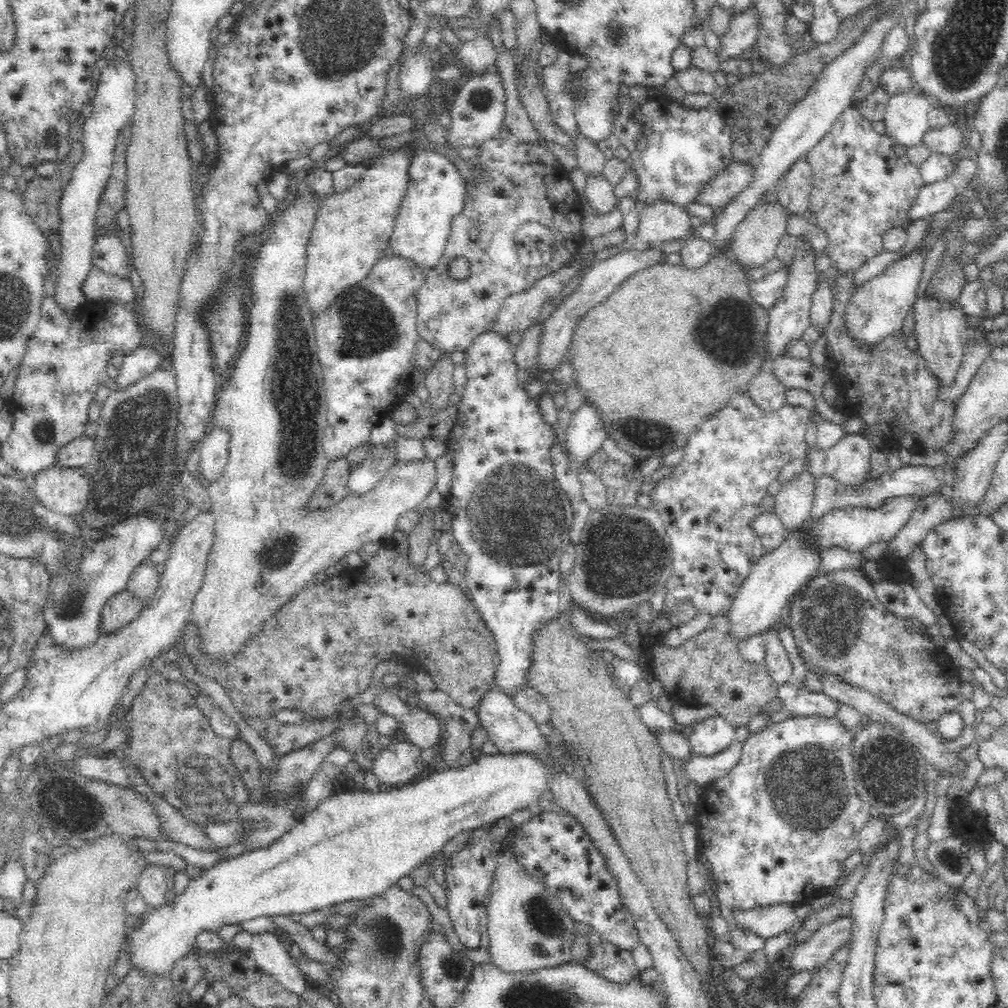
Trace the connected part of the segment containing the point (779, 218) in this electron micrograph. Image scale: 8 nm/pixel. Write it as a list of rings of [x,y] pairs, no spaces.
[[[767,202],[757,206],[742,220],[740,228],[734,232],[734,242],[730,246],[729,255],[744,272],[750,273],[753,268],[763,267],[775,256],[778,239],[785,233],[786,216],[788,212],[779,203]]]

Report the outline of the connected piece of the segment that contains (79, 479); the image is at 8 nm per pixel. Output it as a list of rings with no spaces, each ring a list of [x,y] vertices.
[[[57,464],[34,479],[32,490],[48,510],[71,516],[87,507],[91,486],[84,468]]]

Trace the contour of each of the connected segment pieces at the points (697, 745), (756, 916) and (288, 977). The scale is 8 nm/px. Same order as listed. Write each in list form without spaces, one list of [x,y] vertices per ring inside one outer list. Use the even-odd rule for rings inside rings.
[[[712,713],[691,726],[692,730],[685,739],[690,751],[702,756],[712,756],[726,750],[736,738],[736,728],[718,714]]]
[[[770,904],[748,911],[737,911],[734,914],[736,925],[748,927],[764,939],[772,938],[789,930],[798,920],[794,908],[797,904]]]
[[[269,933],[254,934],[250,951],[254,964],[286,990],[302,994],[309,987],[305,974],[293,963],[278,936]]]

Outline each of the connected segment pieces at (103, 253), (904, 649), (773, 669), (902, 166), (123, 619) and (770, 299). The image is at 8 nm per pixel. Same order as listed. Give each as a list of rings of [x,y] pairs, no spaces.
[[[114,234],[96,236],[92,258],[94,266],[100,266],[108,273],[127,278],[130,272],[124,246]]]
[[[862,568],[822,572],[820,576],[810,578],[788,604],[790,610],[786,626],[793,634],[800,662],[807,673],[820,679],[835,677],[848,686],[865,690],[892,705],[898,712],[924,724],[938,721],[942,713],[958,708],[963,699],[960,668],[954,665],[928,632],[918,632],[906,617],[898,617],[884,607],[876,596],[874,582]]]
[[[776,628],[768,630],[764,636],[764,665],[768,671],[768,679],[776,686],[782,686],[794,681],[794,666],[790,662],[786,649],[778,639]]]
[[[851,104],[836,117],[830,132],[809,150],[805,159],[811,170],[812,190],[804,216],[826,234],[827,245],[822,253],[827,258],[828,266],[838,269],[836,276],[853,274],[868,258],[887,251],[883,236],[889,228],[900,226],[909,219],[910,208],[925,185],[919,165],[908,159],[906,148],[896,144],[886,133],[877,133],[870,119]]]
[[[126,589],[118,594],[113,594],[112,597],[106,599],[105,605],[100,609],[100,634],[108,635],[118,632],[130,624],[142,609],[138,599]]]
[[[783,266],[778,272],[768,272],[762,279],[749,280],[747,293],[754,304],[767,311],[780,298],[786,282],[786,269]]]

